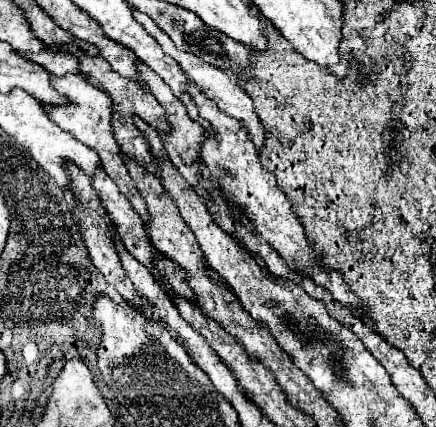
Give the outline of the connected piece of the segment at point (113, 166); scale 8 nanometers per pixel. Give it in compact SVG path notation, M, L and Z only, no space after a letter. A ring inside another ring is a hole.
M51 73L51 87L53 87L59 95L67 97L69 103L67 103L67 105L47 105L47 103L41 103L43 111L47 113L47 117L49 117L51 121L55 121L63 131L75 135L83 145L87 145L87 147L91 147L91 149L95 149L95 151L99 153L101 165L105 167L107 175L117 183L119 191L131 201L133 209L147 221L149 215L147 215L145 203L141 201L139 191L135 189L135 183L133 183L133 179L129 177L129 173L127 173L127 169L125 169L125 165L123 165L123 161L121 161L121 157L119 157L119 143L115 141L115 137L113 137L113 133L111 133L111 121L109 121L109 119L111 119L111 97L107 97L105 91L93 87L89 81L85 81L83 77L79 77L79 75L75 75L75 73L67 73L67 75L63 75L63 77L57 77L57 75Z

